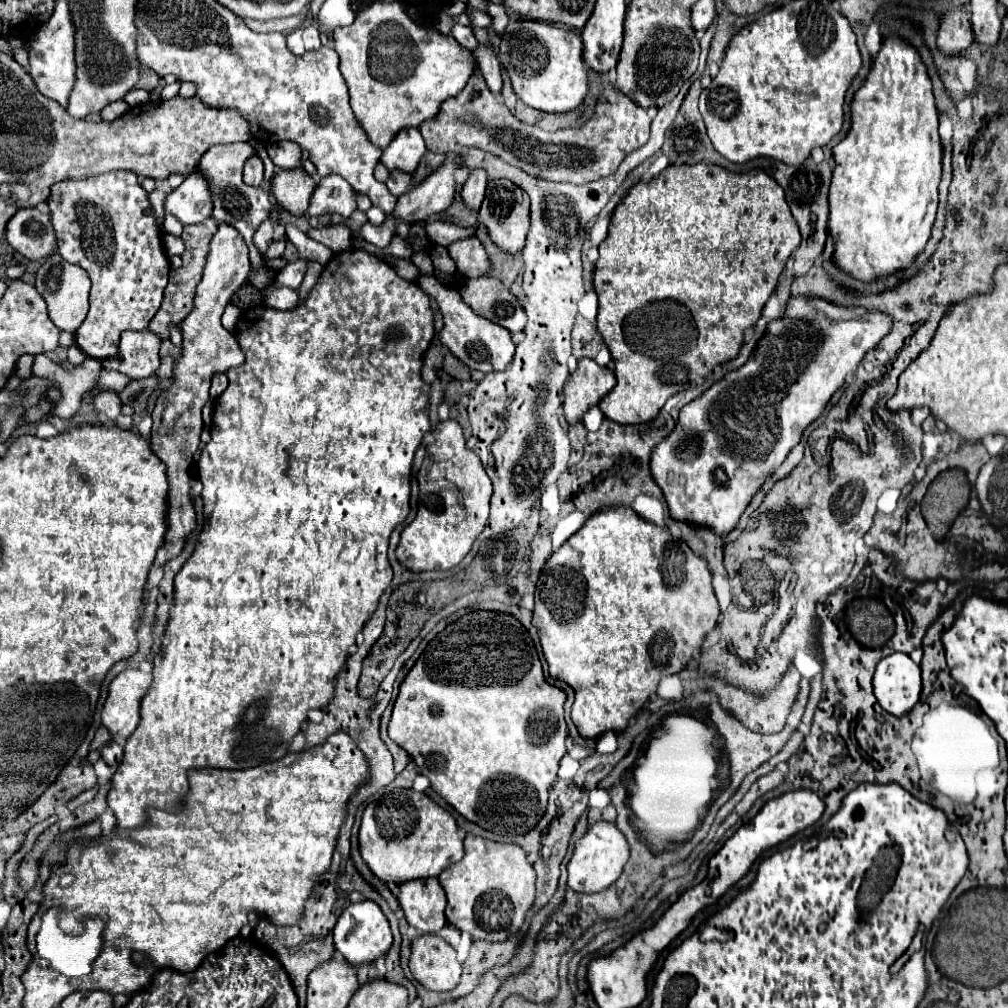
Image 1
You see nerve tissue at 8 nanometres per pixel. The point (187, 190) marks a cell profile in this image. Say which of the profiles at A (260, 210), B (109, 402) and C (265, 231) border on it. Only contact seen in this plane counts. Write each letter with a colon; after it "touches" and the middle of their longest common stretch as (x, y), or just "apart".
A: touches (208, 190)
B: apart
C: apart

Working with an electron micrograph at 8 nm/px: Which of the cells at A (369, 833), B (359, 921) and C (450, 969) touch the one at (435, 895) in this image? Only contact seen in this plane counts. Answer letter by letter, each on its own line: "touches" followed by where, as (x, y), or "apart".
A: touches (418, 878)
B: apart
C: touches (427, 933)

